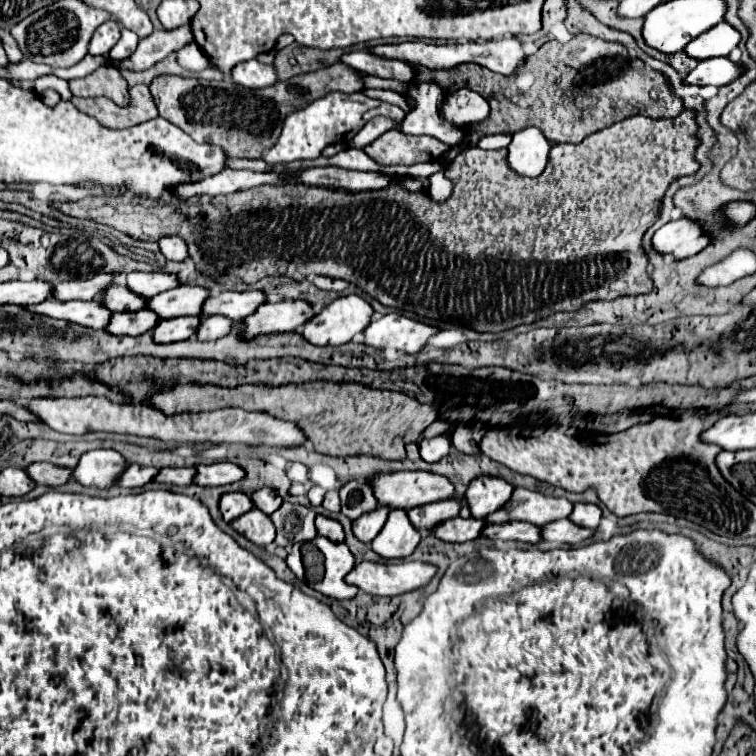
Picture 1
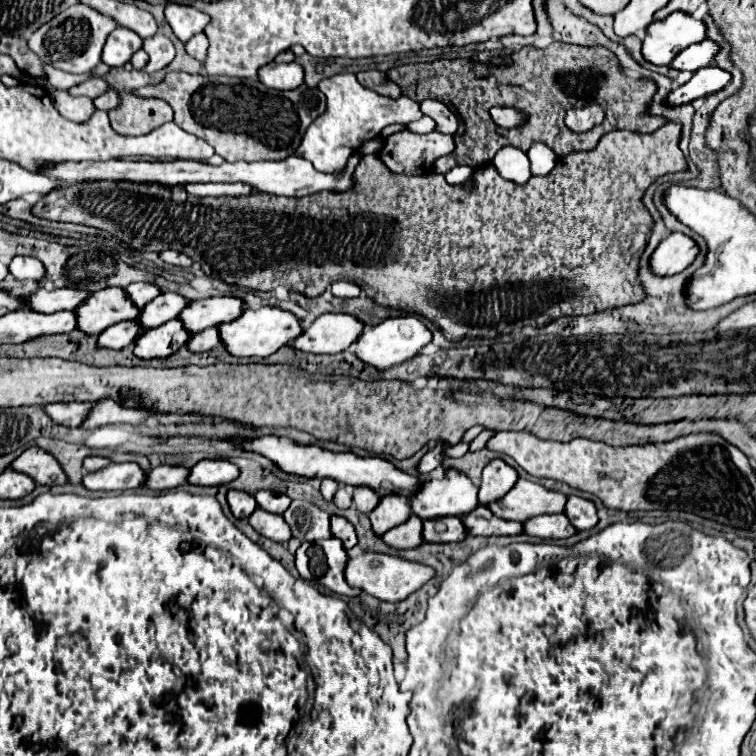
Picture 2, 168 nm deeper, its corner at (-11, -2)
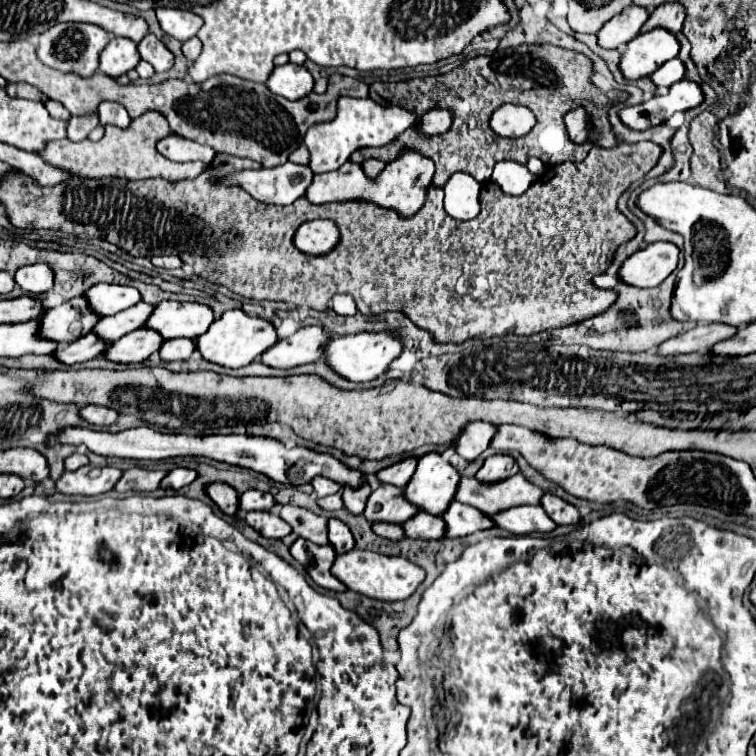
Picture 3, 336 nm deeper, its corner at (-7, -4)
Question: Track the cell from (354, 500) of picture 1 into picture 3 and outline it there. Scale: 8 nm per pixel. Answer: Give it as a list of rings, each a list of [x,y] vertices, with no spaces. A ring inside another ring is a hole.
[[[362,483],[360,487],[348,487],[344,485],[342,487],[342,501],[344,501],[344,507],[352,513],[352,515],[360,515],[366,507],[366,499],[370,495],[370,485],[368,483]]]

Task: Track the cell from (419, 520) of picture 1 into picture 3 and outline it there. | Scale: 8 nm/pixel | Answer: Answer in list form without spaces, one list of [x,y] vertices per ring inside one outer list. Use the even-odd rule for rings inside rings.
[[[432,451],[418,457],[416,471],[408,481],[404,495],[420,511],[442,515],[448,509],[448,503],[452,503],[458,481],[460,473],[446,463],[440,453]]]

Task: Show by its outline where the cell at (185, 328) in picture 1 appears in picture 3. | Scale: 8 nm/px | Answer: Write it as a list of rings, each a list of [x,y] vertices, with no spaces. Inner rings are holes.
[[[142,327],[108,345],[102,355],[114,363],[142,363],[160,349],[160,341],[156,331],[146,331]]]

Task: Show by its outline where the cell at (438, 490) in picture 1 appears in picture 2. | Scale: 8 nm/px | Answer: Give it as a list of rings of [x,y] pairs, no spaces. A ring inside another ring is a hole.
[[[260,437],[260,439],[254,439],[254,441],[234,439],[234,443],[242,449],[246,449],[246,451],[258,451],[260,455],[274,461],[286,473],[304,475],[304,477],[330,477],[330,479],[336,479],[340,483],[354,485],[354,487],[364,485],[364,487],[374,489],[380,497],[396,493],[396,495],[402,495],[402,497],[410,499],[422,487],[422,481],[420,481],[418,475],[410,475],[410,473],[404,473],[404,471],[396,469],[384,457],[356,457],[354,453],[330,453],[330,451],[324,451],[316,445],[304,447],[304,445],[298,445],[298,443],[282,439],[282,437]]]

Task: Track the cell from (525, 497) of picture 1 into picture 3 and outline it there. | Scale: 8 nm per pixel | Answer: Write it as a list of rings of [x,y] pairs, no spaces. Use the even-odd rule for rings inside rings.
[[[522,473],[496,483],[482,483],[476,477],[460,477],[454,499],[472,505],[486,515],[494,515],[504,507],[516,505],[540,505],[540,495],[544,491],[524,479]]]

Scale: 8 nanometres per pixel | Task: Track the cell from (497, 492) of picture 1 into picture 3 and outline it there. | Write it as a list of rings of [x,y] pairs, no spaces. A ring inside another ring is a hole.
[[[496,453],[486,457],[484,465],[478,469],[476,477],[480,481],[500,481],[500,479],[508,479],[510,475],[518,473],[518,463],[506,455],[506,453]]]

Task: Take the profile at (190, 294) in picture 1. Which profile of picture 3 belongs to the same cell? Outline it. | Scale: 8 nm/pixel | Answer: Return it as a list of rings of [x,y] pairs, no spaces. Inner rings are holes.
[[[140,301],[136,303],[134,307],[126,309],[126,311],[120,311],[116,315],[110,315],[110,317],[104,317],[100,319],[92,333],[98,337],[98,339],[104,339],[108,345],[118,341],[120,337],[124,337],[126,333],[134,331],[134,329],[140,329],[144,325],[144,319],[148,319],[152,311],[152,305]]]

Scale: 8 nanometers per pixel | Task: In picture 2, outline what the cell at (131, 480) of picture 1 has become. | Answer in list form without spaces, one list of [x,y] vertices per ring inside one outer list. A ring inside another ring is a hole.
[[[112,463],[102,471],[84,475],[82,483],[86,489],[102,491],[128,491],[138,489],[146,481],[146,471],[138,463]]]

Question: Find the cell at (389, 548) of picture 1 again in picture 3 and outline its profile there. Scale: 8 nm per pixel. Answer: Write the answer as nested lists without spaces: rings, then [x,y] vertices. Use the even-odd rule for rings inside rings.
[[[376,521],[376,523],[372,523],[372,531],[374,531],[376,535],[386,537],[386,539],[392,539],[392,541],[404,537],[402,525],[396,525],[396,523],[380,523],[380,521]]]

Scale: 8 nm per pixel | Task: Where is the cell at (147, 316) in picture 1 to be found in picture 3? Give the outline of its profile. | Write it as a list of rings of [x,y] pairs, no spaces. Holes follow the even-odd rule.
[[[92,333],[68,343],[66,347],[58,347],[52,355],[64,363],[64,365],[74,365],[74,363],[82,363],[88,359],[94,359],[98,355],[102,355],[106,343],[102,339],[96,339]]]

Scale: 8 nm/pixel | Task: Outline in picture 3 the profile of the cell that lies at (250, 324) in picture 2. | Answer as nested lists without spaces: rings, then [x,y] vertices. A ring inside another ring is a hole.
[[[232,309],[232,311],[226,311],[222,317],[218,317],[210,325],[210,329],[196,339],[196,351],[200,351],[200,355],[210,363],[216,363],[222,367],[244,367],[254,359],[258,359],[258,355],[262,355],[276,341],[278,341],[278,335],[270,321],[248,317],[240,309]]]

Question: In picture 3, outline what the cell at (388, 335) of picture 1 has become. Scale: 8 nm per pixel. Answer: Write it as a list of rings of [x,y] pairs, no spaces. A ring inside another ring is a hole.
[[[356,333],[356,335],[344,335],[336,337],[330,343],[324,345],[324,357],[326,365],[340,377],[354,381],[354,383],[366,383],[374,381],[378,375],[386,371],[386,367],[402,353],[402,343],[390,333]]]

